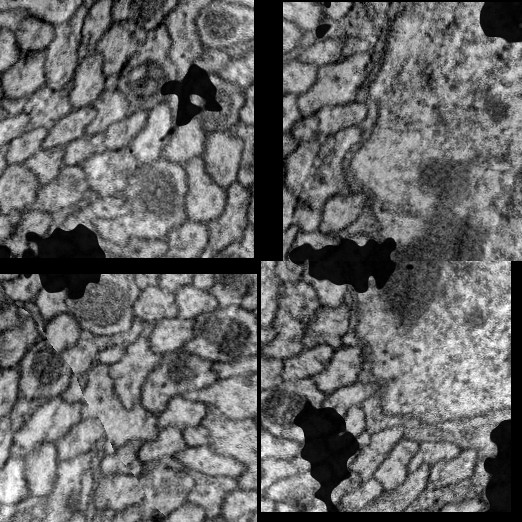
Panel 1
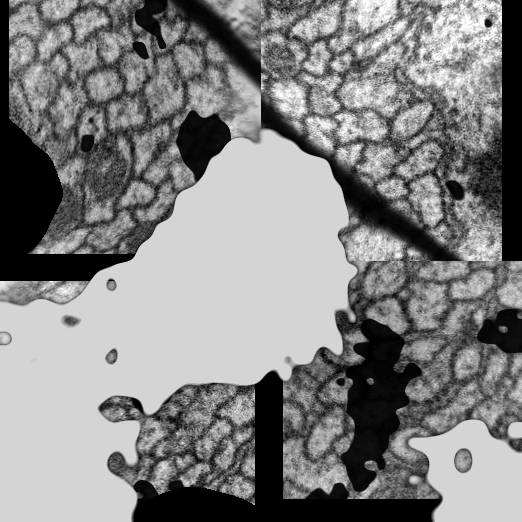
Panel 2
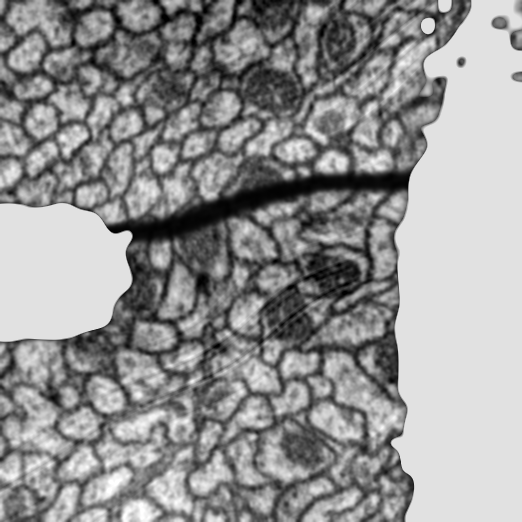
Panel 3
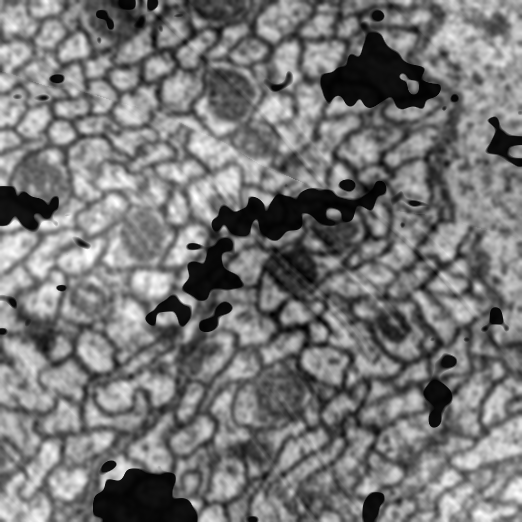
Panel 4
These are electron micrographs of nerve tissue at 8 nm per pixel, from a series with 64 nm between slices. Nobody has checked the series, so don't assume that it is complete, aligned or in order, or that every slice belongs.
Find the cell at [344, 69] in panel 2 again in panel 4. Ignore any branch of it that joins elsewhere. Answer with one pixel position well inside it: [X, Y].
[348, 27]

